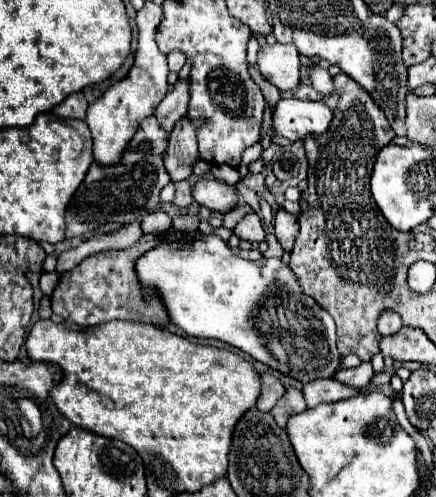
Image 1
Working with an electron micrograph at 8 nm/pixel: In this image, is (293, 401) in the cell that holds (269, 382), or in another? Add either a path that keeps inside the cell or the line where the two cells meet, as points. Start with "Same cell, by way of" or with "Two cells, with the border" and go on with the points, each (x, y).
Two cells, with the border (271, 413), (273, 407), (275, 407), (275, 405), (280, 401), (280, 398), (283, 398), (285, 396), (286, 387)

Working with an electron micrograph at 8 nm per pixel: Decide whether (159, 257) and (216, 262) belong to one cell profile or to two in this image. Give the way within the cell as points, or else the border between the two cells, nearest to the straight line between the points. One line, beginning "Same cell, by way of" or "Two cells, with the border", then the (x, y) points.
Same cell, by way of (188, 266)

